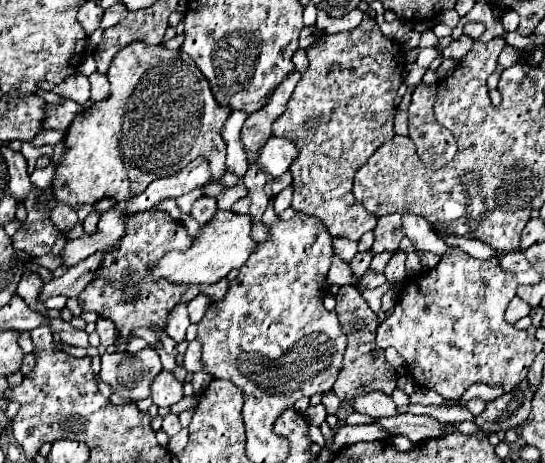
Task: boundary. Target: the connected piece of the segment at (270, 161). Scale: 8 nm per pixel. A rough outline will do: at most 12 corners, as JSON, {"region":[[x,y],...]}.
{"region":[[272,136],[260,166],[276,178],[290,170],[298,148]]}

